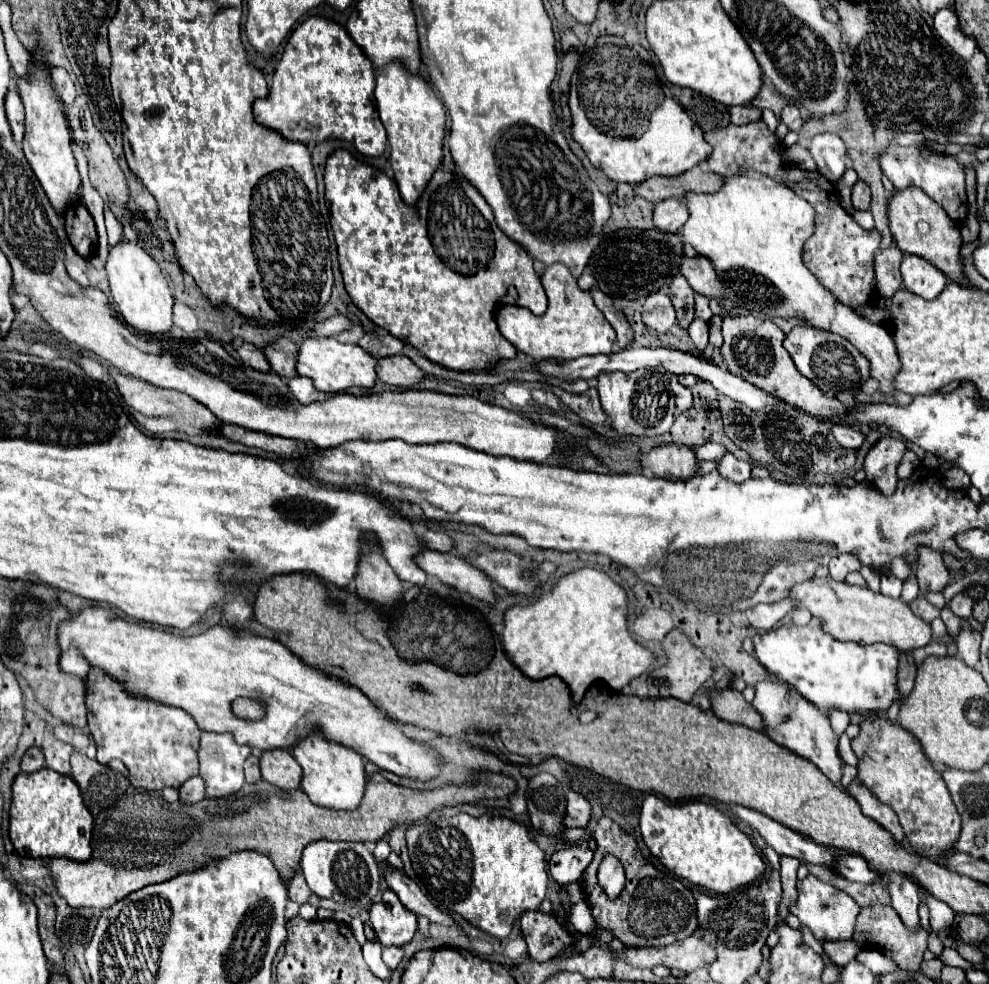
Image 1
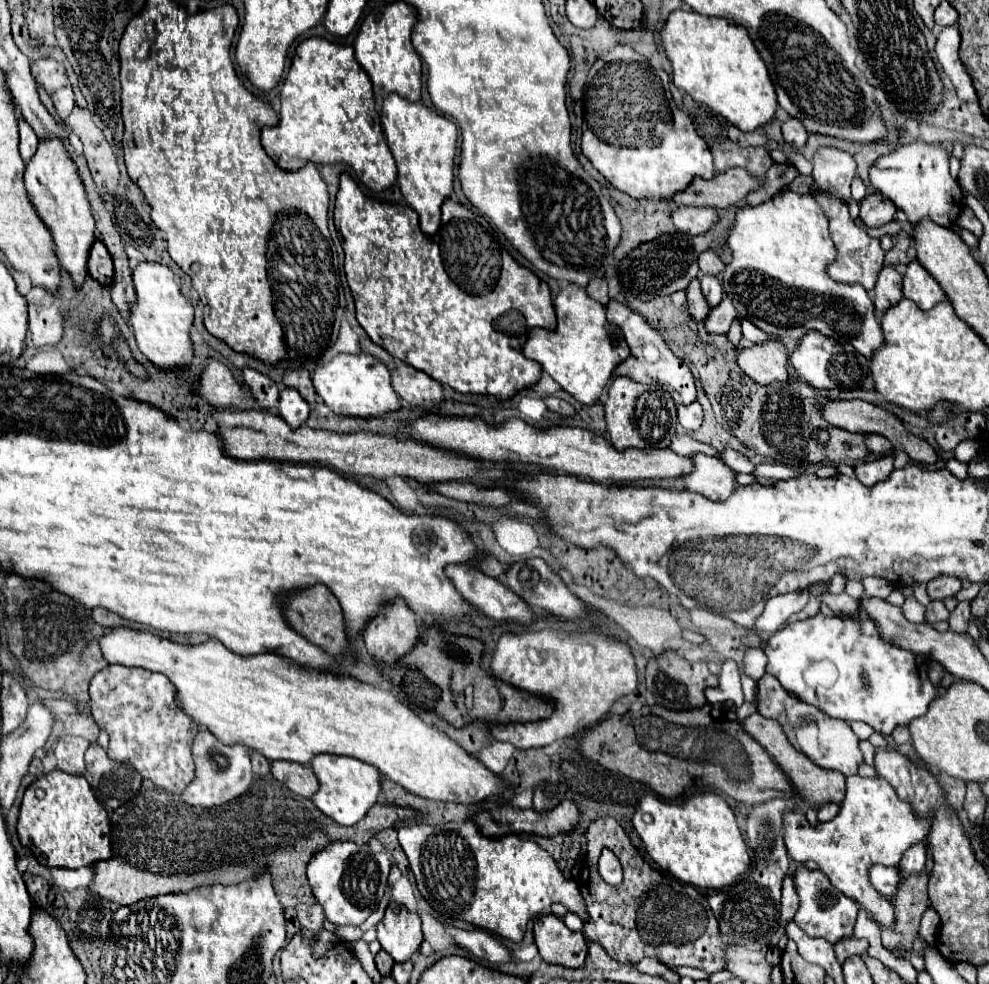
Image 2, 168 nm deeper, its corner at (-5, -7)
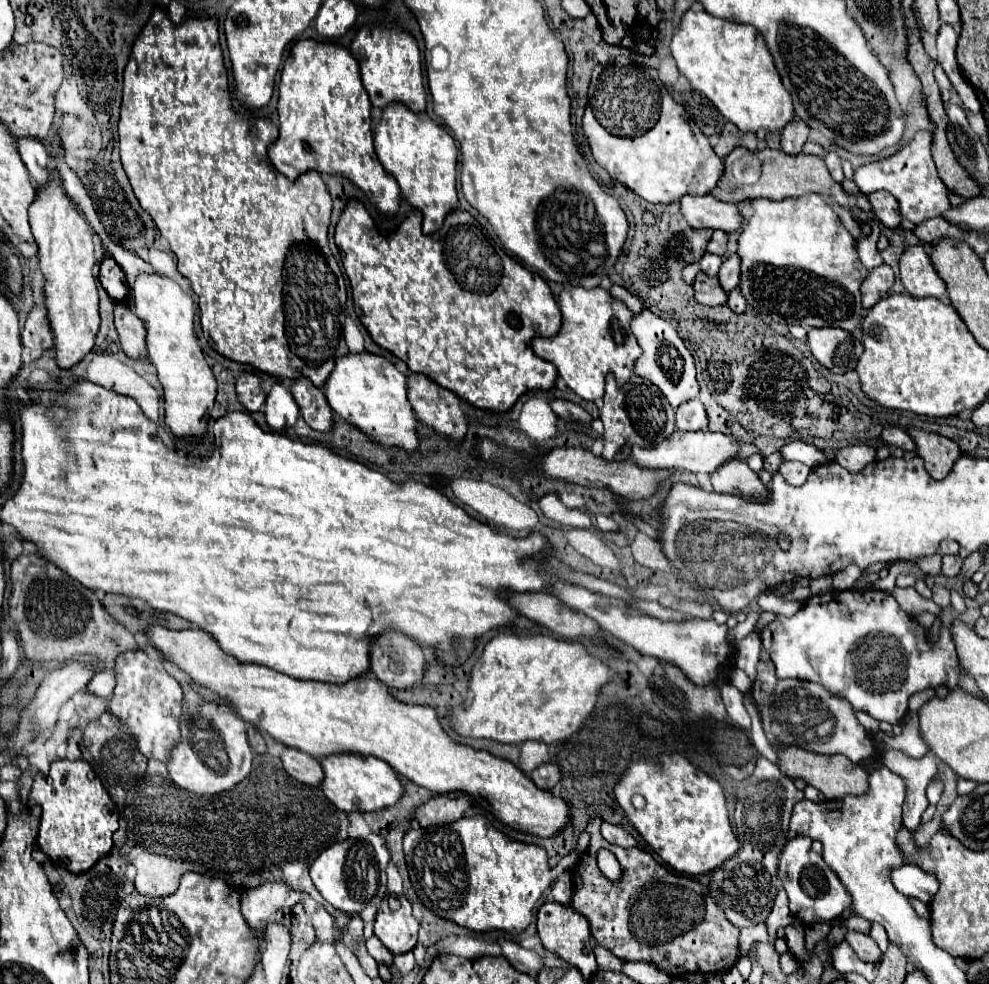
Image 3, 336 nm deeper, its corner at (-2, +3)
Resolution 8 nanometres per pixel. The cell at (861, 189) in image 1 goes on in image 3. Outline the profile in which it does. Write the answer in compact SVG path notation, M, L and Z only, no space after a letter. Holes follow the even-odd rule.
M872 192L872 194L868 196L868 200L872 202L872 208L874 208L876 218L878 218L886 228L894 230L894 228L900 226L902 214L900 214L898 202L894 200L894 196L890 196L890 192Z

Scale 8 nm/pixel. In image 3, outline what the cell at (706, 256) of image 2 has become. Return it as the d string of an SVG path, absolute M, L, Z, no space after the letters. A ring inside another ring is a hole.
M714 232L710 242L708 242L708 252L710 254L716 254L716 256L724 256L726 254L726 248L728 248L728 236L724 232Z

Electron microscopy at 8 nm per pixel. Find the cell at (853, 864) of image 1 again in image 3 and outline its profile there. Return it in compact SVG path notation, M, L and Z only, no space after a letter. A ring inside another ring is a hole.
M904 864L896 868L890 876L896 890L908 898L918 898L928 904L938 892L938 878L928 872L922 872L920 866Z

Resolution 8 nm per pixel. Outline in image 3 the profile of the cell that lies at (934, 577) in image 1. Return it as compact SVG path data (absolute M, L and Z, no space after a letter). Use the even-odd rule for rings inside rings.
M944 556L942 560L942 574L944 576L956 576L962 568L962 558L960 556Z

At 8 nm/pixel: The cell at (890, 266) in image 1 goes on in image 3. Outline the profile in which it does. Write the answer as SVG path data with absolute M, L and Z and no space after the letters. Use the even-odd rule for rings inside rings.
M882 264L882 266L870 270L866 280L860 286L862 306L866 310L872 308L880 298L884 298L890 292L892 284L894 284L894 272L892 272L892 268L888 264Z

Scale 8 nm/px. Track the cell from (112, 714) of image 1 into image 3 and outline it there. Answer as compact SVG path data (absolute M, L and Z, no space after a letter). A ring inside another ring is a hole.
M144 650L122 652L116 660L118 684L110 700L112 712L128 726L132 736L138 740L138 748L148 758L166 762L170 748L178 742L178 724L182 720L182 688L164 670L160 656Z

